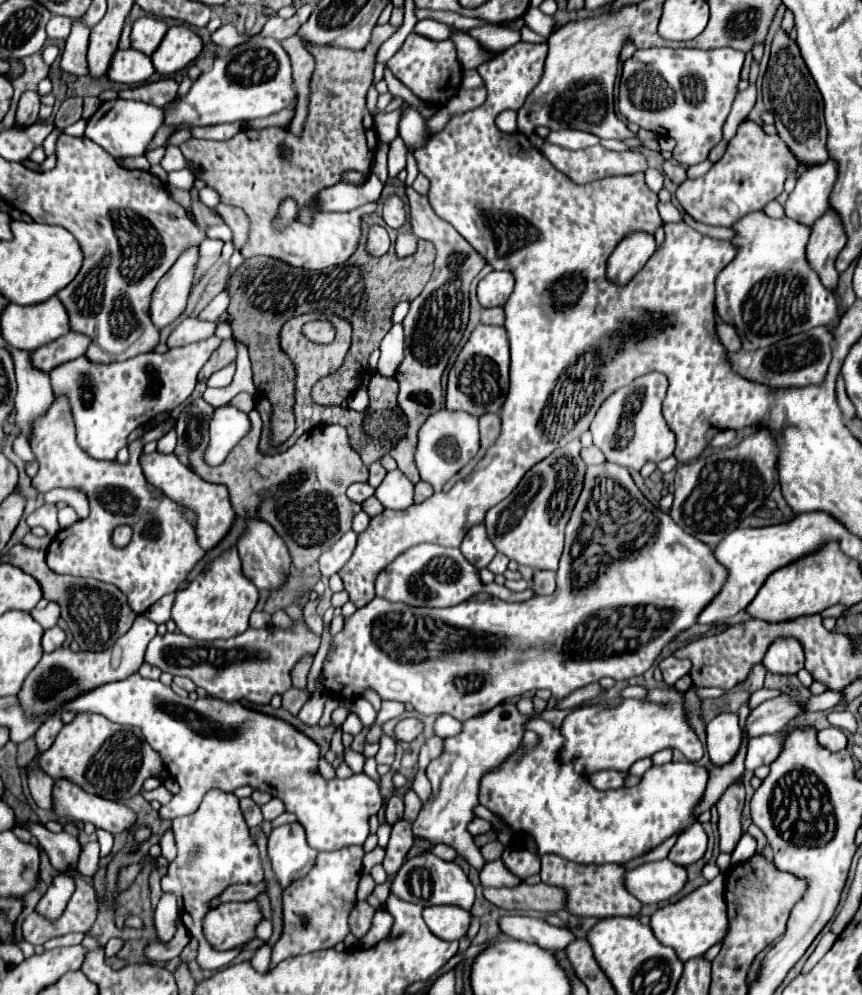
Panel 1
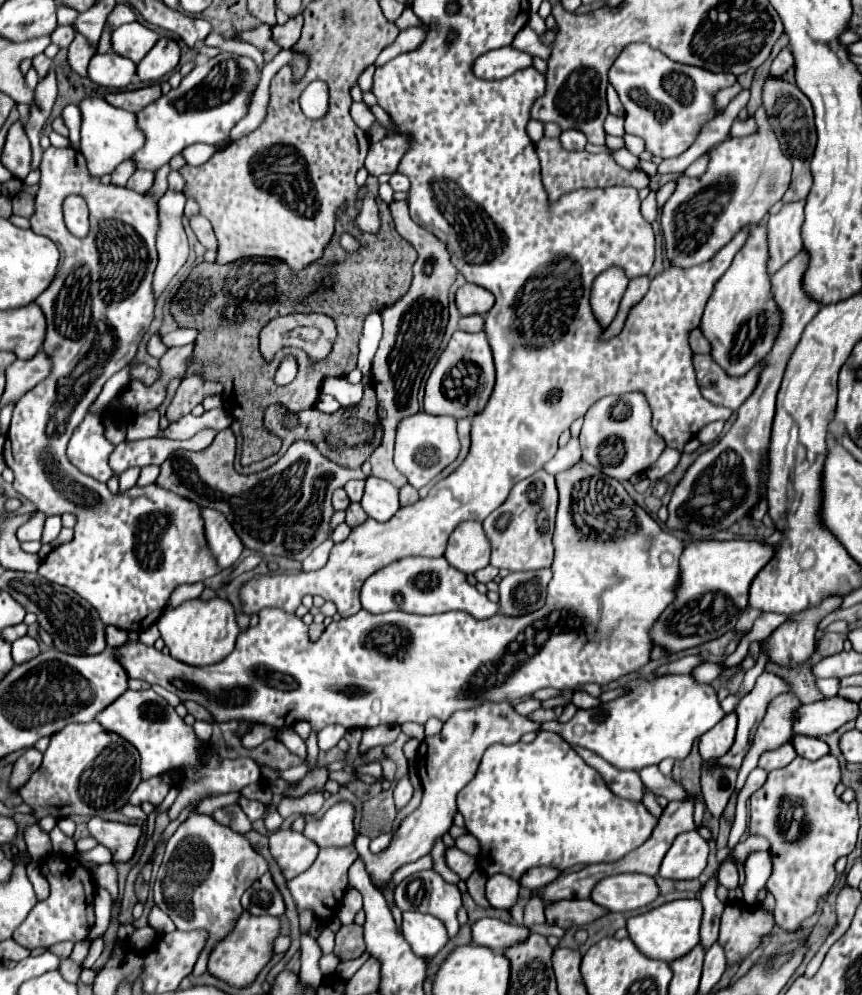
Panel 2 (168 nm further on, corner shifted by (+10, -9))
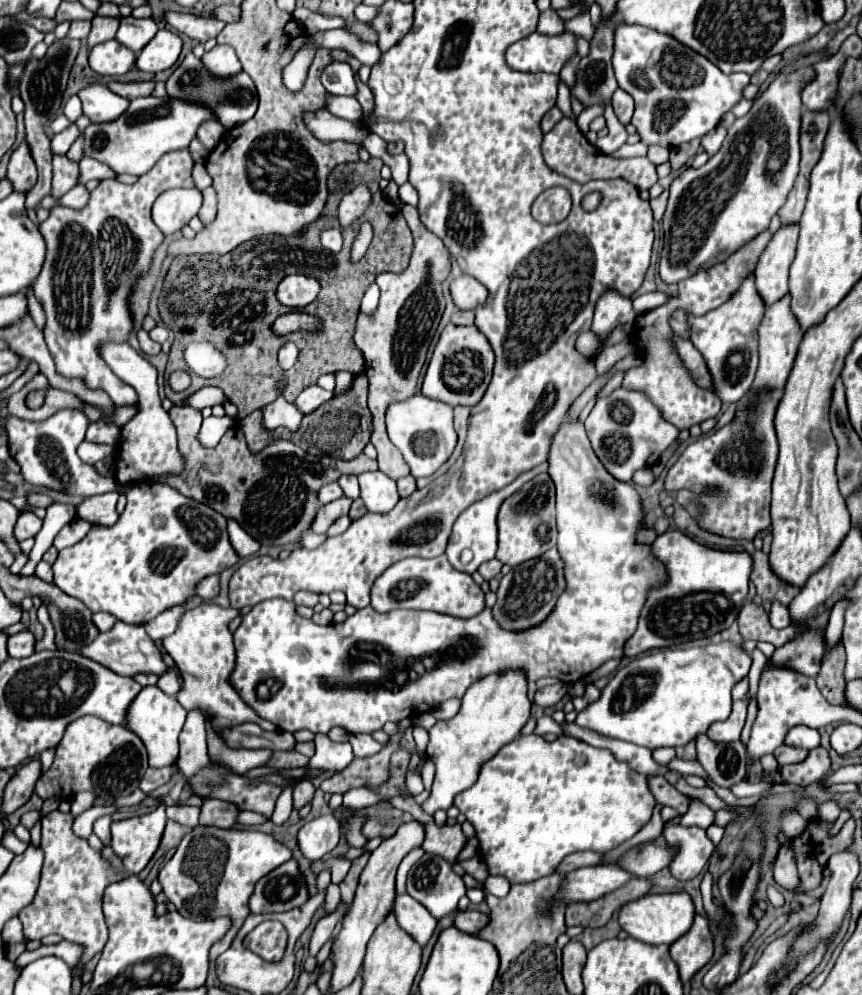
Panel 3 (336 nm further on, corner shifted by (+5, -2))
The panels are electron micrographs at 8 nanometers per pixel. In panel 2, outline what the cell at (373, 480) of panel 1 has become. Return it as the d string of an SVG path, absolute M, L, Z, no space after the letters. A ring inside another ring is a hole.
M349 480L349 484L345 484L345 492L351 498L351 502L361 502L363 490L365 490L365 480Z

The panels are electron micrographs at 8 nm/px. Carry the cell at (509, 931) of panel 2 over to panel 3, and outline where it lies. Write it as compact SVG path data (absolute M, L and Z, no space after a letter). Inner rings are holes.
M466 909L466 911L456 911L456 917L454 917L454 927L464 931L464 933L478 933L478 929L482 929L482 925L486 925L486 915L480 913L480 911L472 911L472 909Z

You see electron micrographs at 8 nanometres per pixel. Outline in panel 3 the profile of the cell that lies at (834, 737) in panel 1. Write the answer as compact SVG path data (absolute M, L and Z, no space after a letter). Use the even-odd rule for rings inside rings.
M796 725L794 729L790 729L786 733L784 743L810 751L810 749L814 749L814 747L820 745L820 735L818 735L816 729L810 729L810 727L804 727L804 725Z

